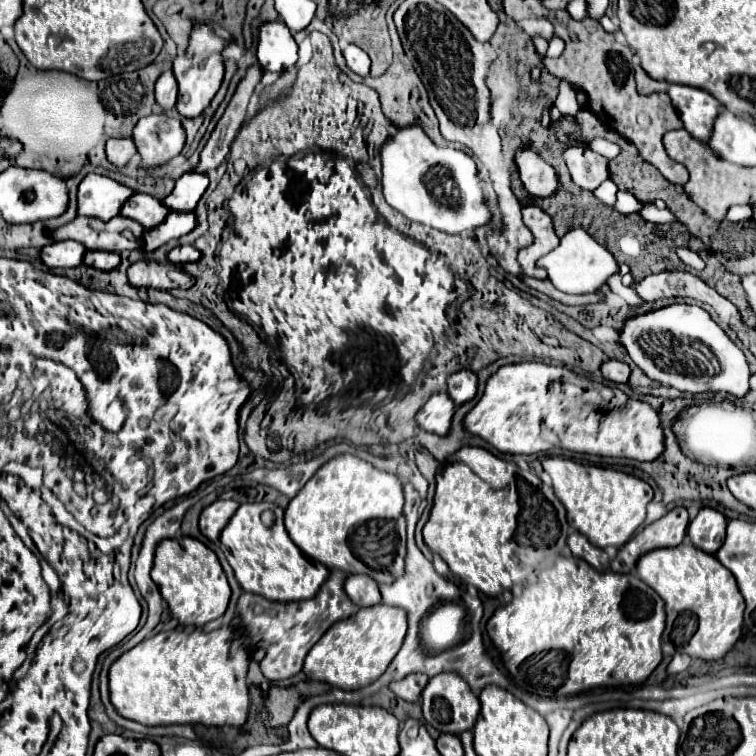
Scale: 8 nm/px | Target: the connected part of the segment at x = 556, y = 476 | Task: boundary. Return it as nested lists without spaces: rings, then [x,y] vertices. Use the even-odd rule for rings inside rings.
[[[557,456],[545,458],[543,468],[553,480],[555,496],[567,510],[569,524],[583,532],[583,536],[587,536],[587,540],[591,540],[591,544],[595,544],[597,548],[621,548],[643,524],[645,508],[653,498],[653,488],[647,482],[617,470],[583,466]]]

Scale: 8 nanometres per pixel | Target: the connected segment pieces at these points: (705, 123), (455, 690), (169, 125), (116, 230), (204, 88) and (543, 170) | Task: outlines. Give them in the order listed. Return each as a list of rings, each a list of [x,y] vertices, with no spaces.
[[[669,84],[667,94],[683,120],[685,130],[689,130],[691,136],[699,136],[699,140],[707,142],[707,136],[711,136],[711,124],[715,122],[721,104],[709,92],[683,84]]]
[[[453,672],[439,674],[429,680],[429,684],[421,692],[421,710],[423,718],[441,734],[455,734],[459,736],[465,730],[471,730],[475,726],[475,720],[479,716],[479,698],[471,692],[469,684],[455,676]]]
[[[147,116],[133,130],[139,168],[157,168],[175,158],[185,144],[185,130],[177,118]]]
[[[77,216],[69,224],[51,232],[53,242],[75,240],[83,244],[87,250],[105,250],[117,252],[135,250],[141,244],[143,226],[135,224],[133,220],[123,220],[123,216],[111,218],[109,222],[103,220],[87,220]]]
[[[195,24],[185,56],[177,56],[177,60],[173,62],[173,74],[175,74],[175,80],[179,84],[179,96],[177,96],[177,104],[175,104],[179,116],[197,118],[209,108],[209,104],[211,104],[213,96],[217,94],[221,80],[223,80],[221,52],[227,44],[229,44],[229,40],[219,38],[215,34],[215,30],[211,30],[209,26]]]
[[[519,150],[515,156],[523,186],[533,196],[551,196],[557,190],[557,172],[531,150]]]

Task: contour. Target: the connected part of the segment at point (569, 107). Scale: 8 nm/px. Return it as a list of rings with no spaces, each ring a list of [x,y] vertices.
[[[561,80],[561,86],[559,86],[559,96],[557,96],[557,102],[555,106],[559,108],[559,112],[563,116],[575,116],[580,110],[580,105],[577,104],[577,98],[575,98],[575,92],[571,90],[571,84],[567,80]]]

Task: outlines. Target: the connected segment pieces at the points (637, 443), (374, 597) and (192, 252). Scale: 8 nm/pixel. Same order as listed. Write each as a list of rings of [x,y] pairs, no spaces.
[[[521,362],[501,366],[487,382],[485,394],[475,402],[475,408],[465,418],[465,428],[481,436],[503,454],[537,454],[551,448],[563,448],[579,454],[631,458],[637,462],[653,462],[665,450],[665,434],[659,412],[649,404],[635,400],[599,382],[593,382],[565,366],[547,366],[541,362]]]
[[[363,574],[349,576],[345,582],[345,592],[361,608],[375,606],[381,602],[379,584],[375,580],[371,580],[371,576],[363,576]]]
[[[177,246],[167,254],[171,264],[187,264],[187,262],[197,262],[201,258],[201,252],[193,246]]]

